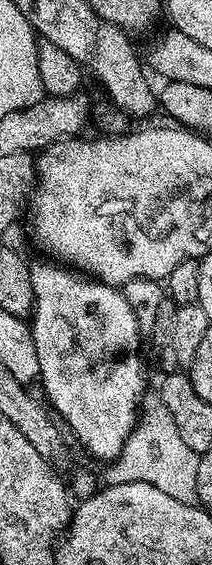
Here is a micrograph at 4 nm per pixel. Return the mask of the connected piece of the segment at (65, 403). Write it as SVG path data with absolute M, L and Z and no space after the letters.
M33 261L30 272L30 284L34 284L30 325L34 348L38 352L38 382L44 385L43 397L58 415L59 421L76 433L77 440L94 457L115 460L136 426L146 397L144 358L139 350L142 327L136 318L136 309L128 302L123 289L93 280L59 261L44 261L48 262Z

